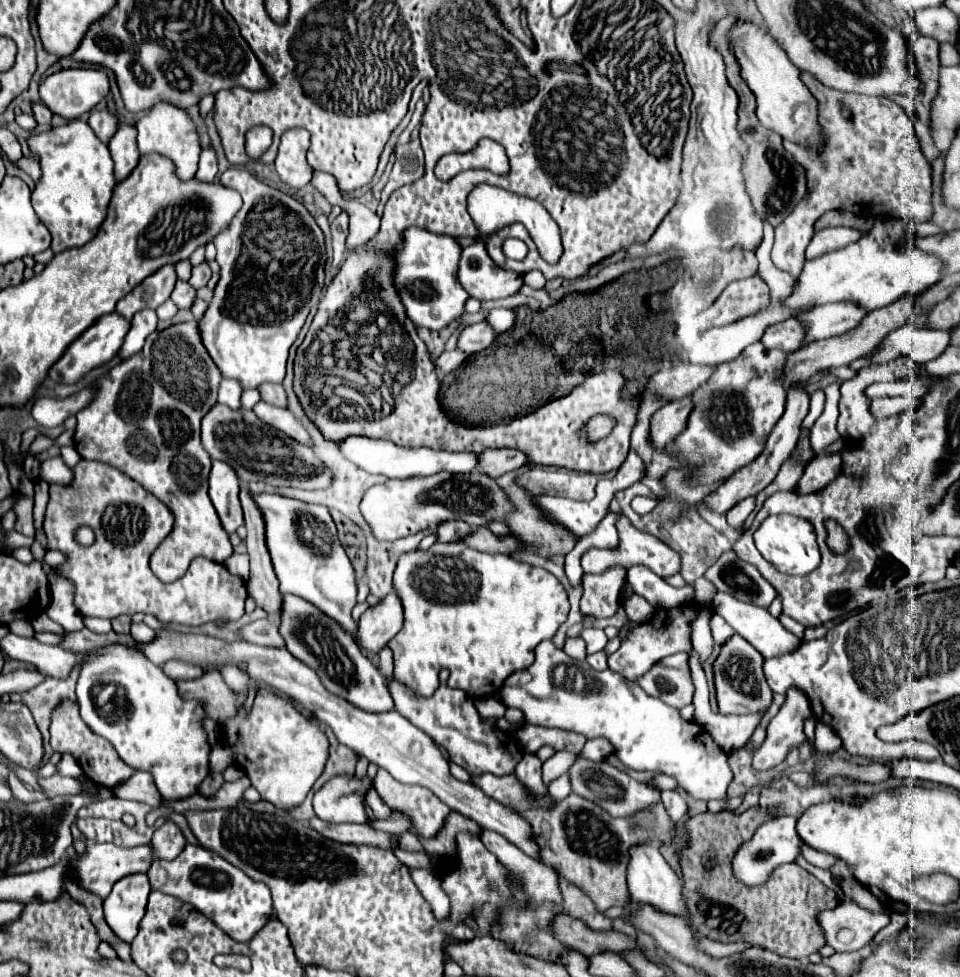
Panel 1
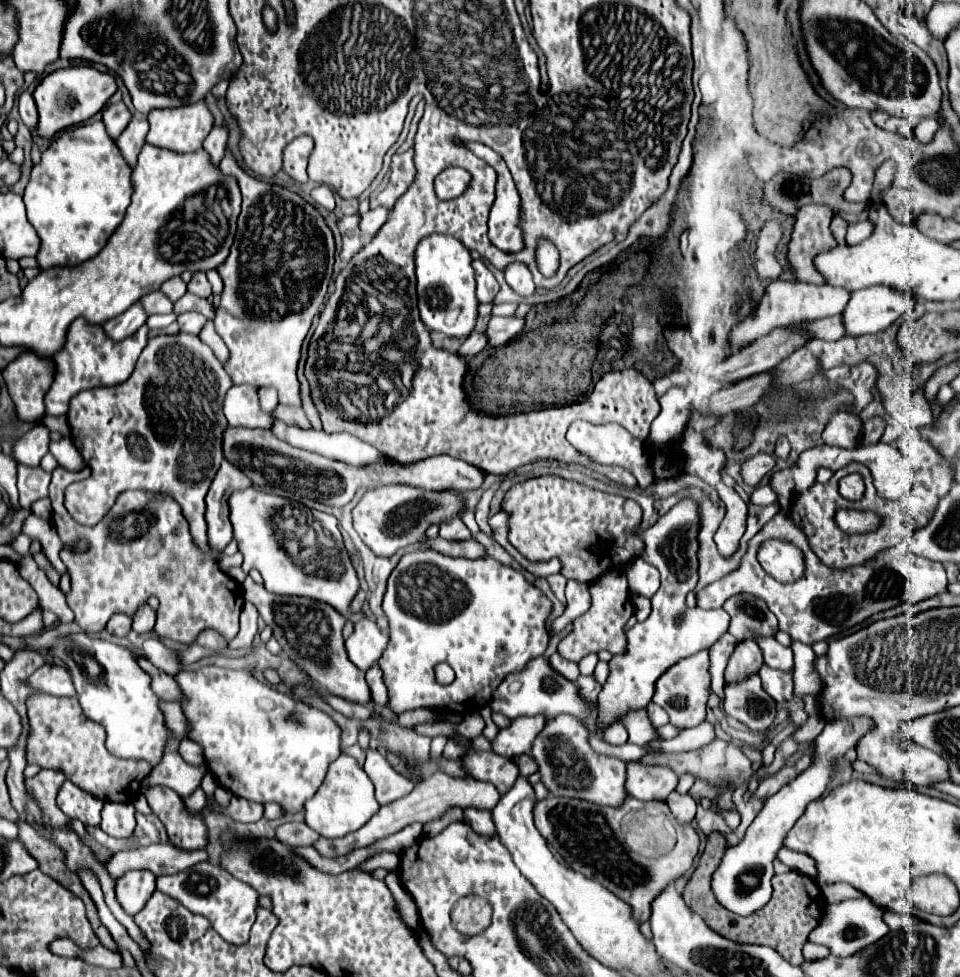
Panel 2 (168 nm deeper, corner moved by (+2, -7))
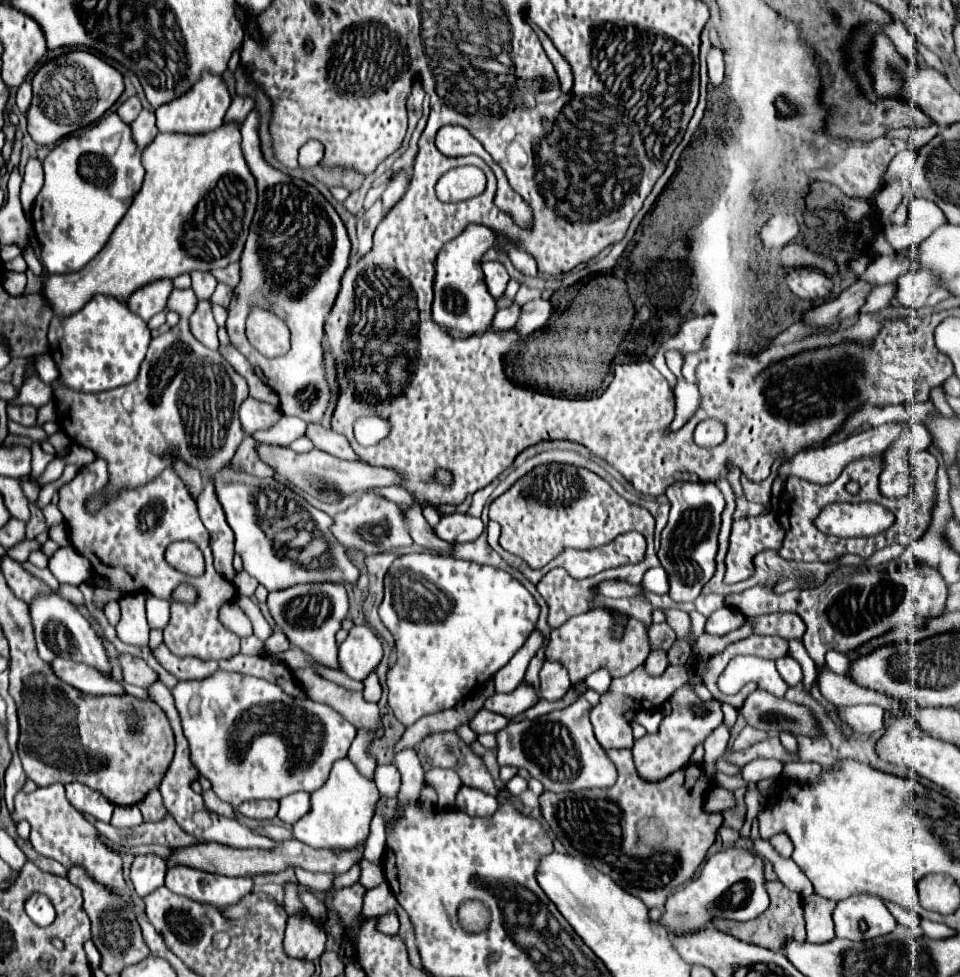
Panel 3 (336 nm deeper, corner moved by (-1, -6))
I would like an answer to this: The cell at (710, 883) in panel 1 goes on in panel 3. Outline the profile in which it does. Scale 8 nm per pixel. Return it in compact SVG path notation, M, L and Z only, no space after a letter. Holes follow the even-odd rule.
M767 881L766 890L770 896L770 905L767 907L767 911L763 915L759 915L757 919L753 921L745 921L745 923L739 923L739 921L725 921L725 919L713 919L713 925L723 931L723 933L729 933L733 935L735 939L739 941L745 941L745 943L753 943L753 945L759 945L759 947L765 947L765 949L771 949L771 951L783 951L783 939L797 939L797 941L803 941L805 939L805 919L803 919L803 905L801 905L801 895L783 887L781 881Z

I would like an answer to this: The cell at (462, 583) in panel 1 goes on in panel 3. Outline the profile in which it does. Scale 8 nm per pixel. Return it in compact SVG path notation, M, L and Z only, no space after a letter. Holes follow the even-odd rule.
M421 551L401 555L391 563L385 575L385 597L379 605L379 617L391 631L397 649L397 663L387 673L389 707L393 715L409 727L423 715L437 713L465 701L477 687L507 665L535 629L539 607L533 595L515 577L501 569Z

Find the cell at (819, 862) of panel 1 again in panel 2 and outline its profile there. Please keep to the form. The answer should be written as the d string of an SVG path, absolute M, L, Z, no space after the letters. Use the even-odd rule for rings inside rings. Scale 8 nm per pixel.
M782 848L778 852L778 860L784 862L788 868L796 868L796 872L804 872L806 876L816 878L816 864L810 860L810 856L804 856L802 852L792 852L790 848Z

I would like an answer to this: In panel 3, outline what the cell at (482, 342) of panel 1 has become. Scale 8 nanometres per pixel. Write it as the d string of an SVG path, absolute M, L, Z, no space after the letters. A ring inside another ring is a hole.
M533 299L533 301L523 305L523 313L521 313L515 329L521 335L531 335L533 331L541 329L549 321L553 311L555 311L555 307L553 307L551 301L547 301L547 299Z

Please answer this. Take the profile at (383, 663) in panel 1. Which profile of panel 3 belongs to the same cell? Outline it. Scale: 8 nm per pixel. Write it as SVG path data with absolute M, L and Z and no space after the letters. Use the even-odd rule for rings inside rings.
M371 673L371 675L363 681L363 685L365 685L365 689L363 689L363 693L365 693L365 701L369 701L369 703L377 703L377 701L381 699L381 683L379 683L377 675Z

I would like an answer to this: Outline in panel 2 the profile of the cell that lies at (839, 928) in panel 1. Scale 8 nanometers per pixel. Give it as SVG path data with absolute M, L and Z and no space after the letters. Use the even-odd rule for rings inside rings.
M858 898L858 900L844 900L838 904L828 904L822 912L818 926L810 932L810 942L828 946L832 956L852 956L852 952L860 952L868 944L884 938L888 934L888 926L882 922L882 908L878 908L872 900Z

